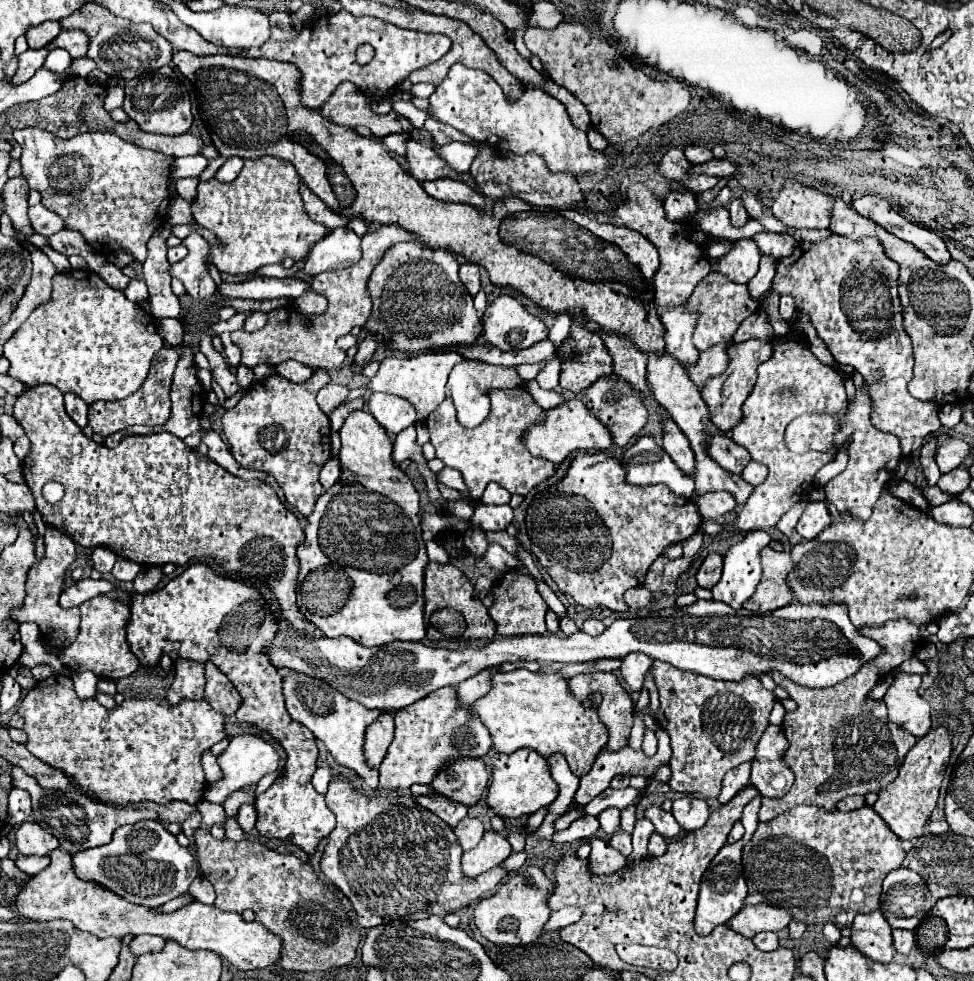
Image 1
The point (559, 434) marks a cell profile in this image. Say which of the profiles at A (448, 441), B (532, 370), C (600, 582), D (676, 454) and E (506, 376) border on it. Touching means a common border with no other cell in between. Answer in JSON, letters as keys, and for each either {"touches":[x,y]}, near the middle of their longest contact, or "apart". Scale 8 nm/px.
{"A":{"touches":[527,446]},"B":"apart","C":{"touches":[591,452]},"D":"apart","E":"apart"}

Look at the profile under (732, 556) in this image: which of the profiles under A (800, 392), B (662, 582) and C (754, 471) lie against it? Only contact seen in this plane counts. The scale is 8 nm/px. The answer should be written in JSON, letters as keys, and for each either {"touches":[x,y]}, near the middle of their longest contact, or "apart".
{"A":{"touches":[757,529]},"B":"apart","C":"apart"}

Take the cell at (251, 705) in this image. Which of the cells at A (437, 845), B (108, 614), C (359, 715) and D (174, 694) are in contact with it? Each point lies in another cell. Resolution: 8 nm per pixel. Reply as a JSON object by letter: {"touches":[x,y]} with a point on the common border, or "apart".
{"A":{"touches":[333,813]},"B":{"touches":[127,638]},"C":{"touches":[291,716]},"D":{"touches":[189,659]}}

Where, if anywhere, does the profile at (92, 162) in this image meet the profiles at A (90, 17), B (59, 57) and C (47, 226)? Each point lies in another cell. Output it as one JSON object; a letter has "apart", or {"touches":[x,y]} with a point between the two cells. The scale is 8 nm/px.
{"A":"apart","B":"apart","C":{"touches":[55,213]}}

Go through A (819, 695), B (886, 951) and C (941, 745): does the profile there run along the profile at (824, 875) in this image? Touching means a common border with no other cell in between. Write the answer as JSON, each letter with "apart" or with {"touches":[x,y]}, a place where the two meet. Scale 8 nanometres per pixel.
{"A":{"touches":[798,805]},"B":{"touches":[862,913]},"C":{"touches":[887,824]}}

